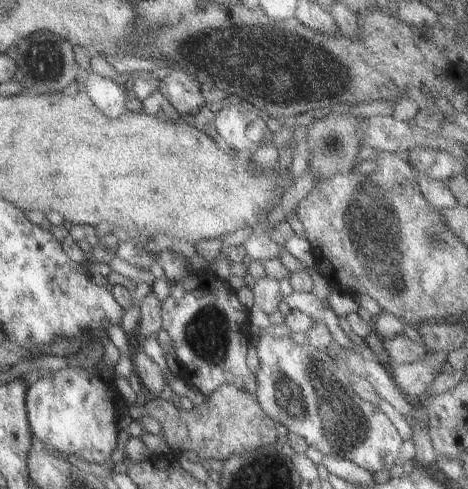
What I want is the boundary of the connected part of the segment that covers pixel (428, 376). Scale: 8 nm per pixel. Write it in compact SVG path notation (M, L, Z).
M442 349L427 351L420 360L393 364L390 369L392 369L395 385L407 398L413 401L420 400L435 376L443 372L447 354Z

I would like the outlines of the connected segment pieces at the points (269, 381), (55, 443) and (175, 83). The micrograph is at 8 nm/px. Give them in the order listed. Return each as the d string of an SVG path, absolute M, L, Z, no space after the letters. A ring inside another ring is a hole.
M263 336L257 342L257 359L259 366L254 374L254 396L261 411L273 418L274 423L284 426L293 432L307 447L313 447L321 455L345 458L356 466L369 472L389 470L398 464L398 453L402 440L388 418L374 405L360 400L349 388L346 380L347 373L339 370L334 360L325 352L307 343L296 344L288 337Z
M71 367L61 368L61 370L57 370L57 372L51 372L47 378L39 377L37 380L35 380L35 382L28 384L27 390L25 390L24 408L26 411L28 426L31 427L31 430L35 435L33 440L37 441L43 449L49 452L53 452L53 450L63 452L63 454L78 457L79 459L89 463L103 463L109 459L110 453L116 448L116 433L118 432L117 421L122 416L122 413L127 410L125 400L117 393L113 383L101 380L101 378L99 378L99 376L97 376L93 371L86 371L84 368Z
M170 69L167 76L160 78L157 91L167 99L167 102L180 115L189 114L189 120L192 120L192 117L199 112L203 105L203 97L200 91L201 84L185 72Z

